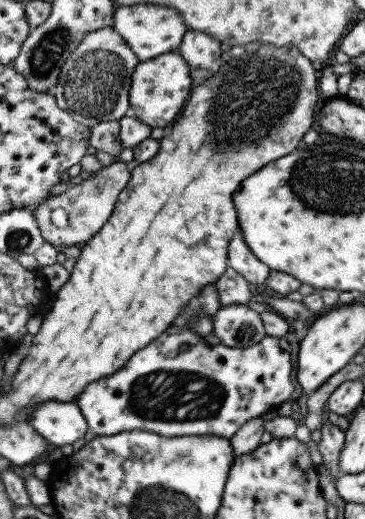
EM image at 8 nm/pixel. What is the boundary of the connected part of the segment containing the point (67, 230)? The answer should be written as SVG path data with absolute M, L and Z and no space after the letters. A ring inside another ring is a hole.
M113 162L109 166L103 166L97 172L94 171L88 179L84 179L80 184L66 189L59 195L51 195L38 206L33 207L39 231L45 242L49 242L57 248L86 243L110 218L120 191L130 179L131 172L128 167L122 162ZM58 208L62 208L68 214L68 225L64 228L56 227L50 219L52 211L58 210Z

